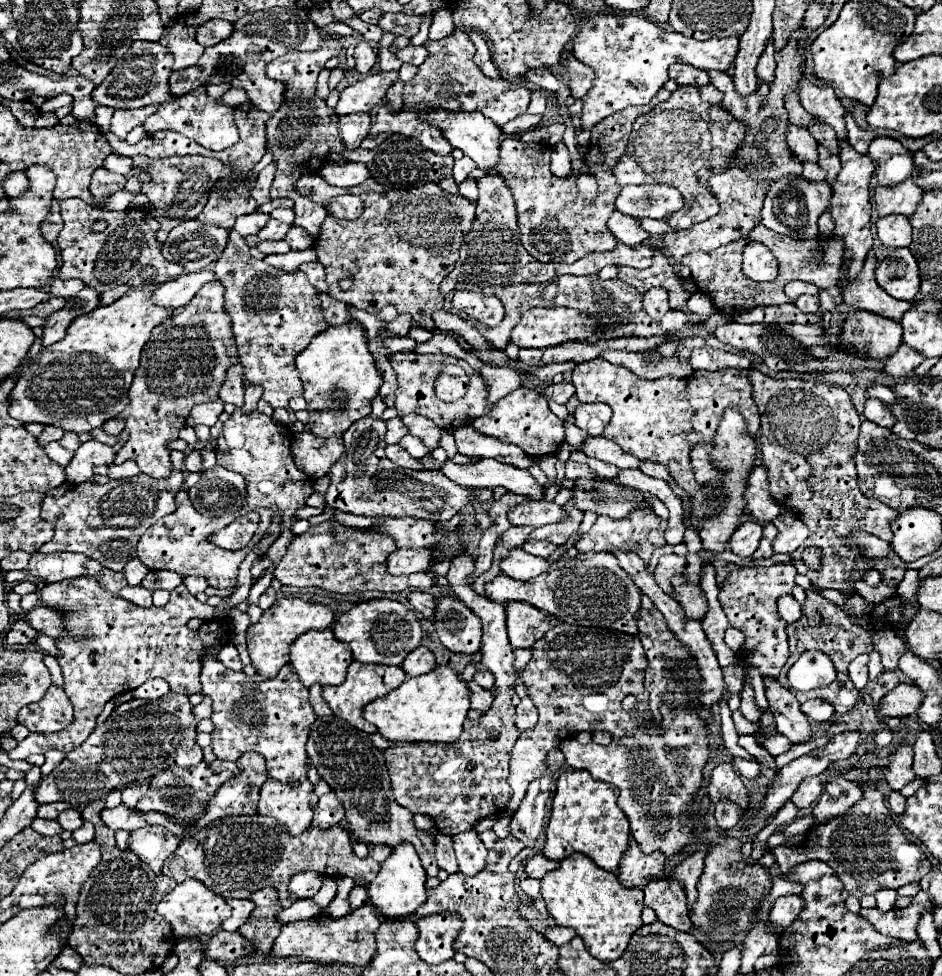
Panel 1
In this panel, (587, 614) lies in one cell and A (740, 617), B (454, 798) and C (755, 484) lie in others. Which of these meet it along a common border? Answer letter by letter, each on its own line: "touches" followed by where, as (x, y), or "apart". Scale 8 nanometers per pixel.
A: apart
B: touches (493, 600)
C: apart

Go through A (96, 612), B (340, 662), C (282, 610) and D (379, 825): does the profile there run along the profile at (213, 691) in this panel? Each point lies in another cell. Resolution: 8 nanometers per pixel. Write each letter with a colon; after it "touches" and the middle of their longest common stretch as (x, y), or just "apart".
A: touches (199, 677)
B: touches (297, 676)
C: touches (275, 674)
D: touches (307, 739)

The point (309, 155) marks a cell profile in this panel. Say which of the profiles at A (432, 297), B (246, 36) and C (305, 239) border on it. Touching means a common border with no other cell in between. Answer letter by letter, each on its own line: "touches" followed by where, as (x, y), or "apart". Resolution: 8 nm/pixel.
A: touches (306, 195)
B: touches (280, 81)
C: touches (305, 229)

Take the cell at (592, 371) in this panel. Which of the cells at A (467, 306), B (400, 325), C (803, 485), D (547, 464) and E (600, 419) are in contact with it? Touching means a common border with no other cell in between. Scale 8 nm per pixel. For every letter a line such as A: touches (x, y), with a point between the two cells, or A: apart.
A: apart
B: apart
C: touches (755, 403)
D: apart
E: touches (601, 403)

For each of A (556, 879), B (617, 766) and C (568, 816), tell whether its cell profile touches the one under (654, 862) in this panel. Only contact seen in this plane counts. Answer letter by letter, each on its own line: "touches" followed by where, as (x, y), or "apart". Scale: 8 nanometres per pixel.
A: touches (624, 885)
B: touches (644, 851)
C: touches (622, 853)

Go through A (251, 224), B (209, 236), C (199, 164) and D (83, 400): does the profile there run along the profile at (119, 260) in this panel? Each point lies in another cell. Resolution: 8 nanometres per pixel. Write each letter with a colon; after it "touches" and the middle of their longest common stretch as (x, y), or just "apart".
A: apart
B: touches (169, 260)
C: touches (158, 229)
D: touches (139, 288)

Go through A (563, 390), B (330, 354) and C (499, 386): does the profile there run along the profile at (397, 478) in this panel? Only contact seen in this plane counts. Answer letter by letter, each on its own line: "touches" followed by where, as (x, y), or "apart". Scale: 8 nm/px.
A: apart
B: touches (353, 423)
C: apart

